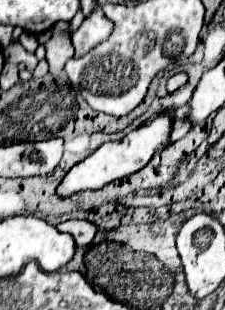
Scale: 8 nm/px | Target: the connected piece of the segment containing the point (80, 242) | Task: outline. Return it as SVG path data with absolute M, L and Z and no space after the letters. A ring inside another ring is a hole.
M64 221L58 225L58 231L62 233L70 233L74 235L76 247L90 247L90 243L94 241L94 235L98 231L98 225L92 221Z

